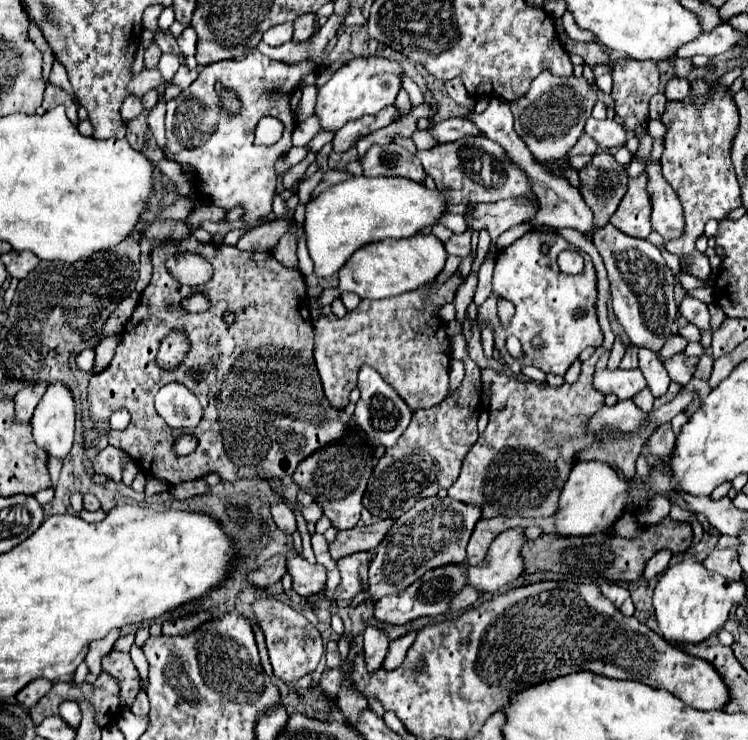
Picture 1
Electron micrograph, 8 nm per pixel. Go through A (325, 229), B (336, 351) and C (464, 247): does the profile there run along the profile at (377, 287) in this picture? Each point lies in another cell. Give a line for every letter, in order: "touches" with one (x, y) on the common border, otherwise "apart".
A: touches (374, 242)
B: touches (398, 295)
C: touches (445, 247)

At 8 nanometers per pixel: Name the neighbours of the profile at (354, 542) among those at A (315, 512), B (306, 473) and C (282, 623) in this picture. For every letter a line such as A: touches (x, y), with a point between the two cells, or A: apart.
A: apart
B: touches (349, 527)
C: apart

